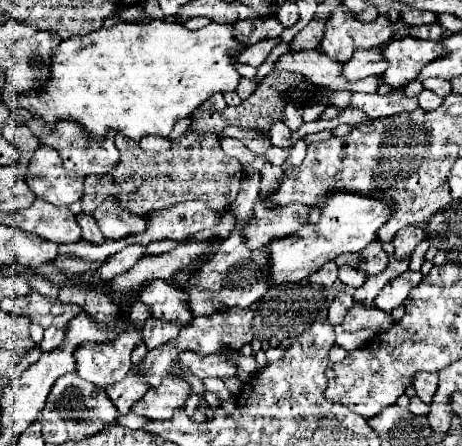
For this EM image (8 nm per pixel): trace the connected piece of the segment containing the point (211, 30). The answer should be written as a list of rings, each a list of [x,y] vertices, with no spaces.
[[[152,19],[148,23],[124,23],[106,29],[98,29],[88,35],[76,35],[62,41],[52,51],[52,77],[44,93],[26,95],[20,103],[36,117],[48,123],[58,119],[78,121],[96,139],[102,139],[106,129],[120,129],[126,137],[140,139],[146,135],[166,137],[176,121],[192,115],[214,93],[236,91],[240,83],[238,57],[248,47],[234,35],[234,23],[210,23],[198,31],[190,31],[184,25]]]

